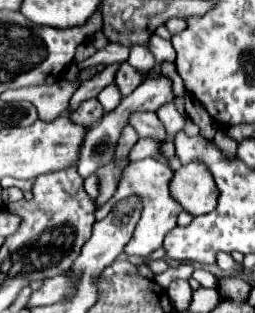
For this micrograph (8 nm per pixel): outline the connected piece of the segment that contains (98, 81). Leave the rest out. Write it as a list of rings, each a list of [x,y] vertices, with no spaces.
[[[110,64],[110,66],[106,66],[100,74],[96,74],[94,78],[84,80],[84,82],[80,84],[80,88],[74,92],[74,96],[70,98],[70,106],[68,106],[66,112],[74,112],[84,100],[88,100],[88,98],[96,98],[108,84],[114,82],[114,74],[116,74],[116,70],[118,70],[118,64]]]

